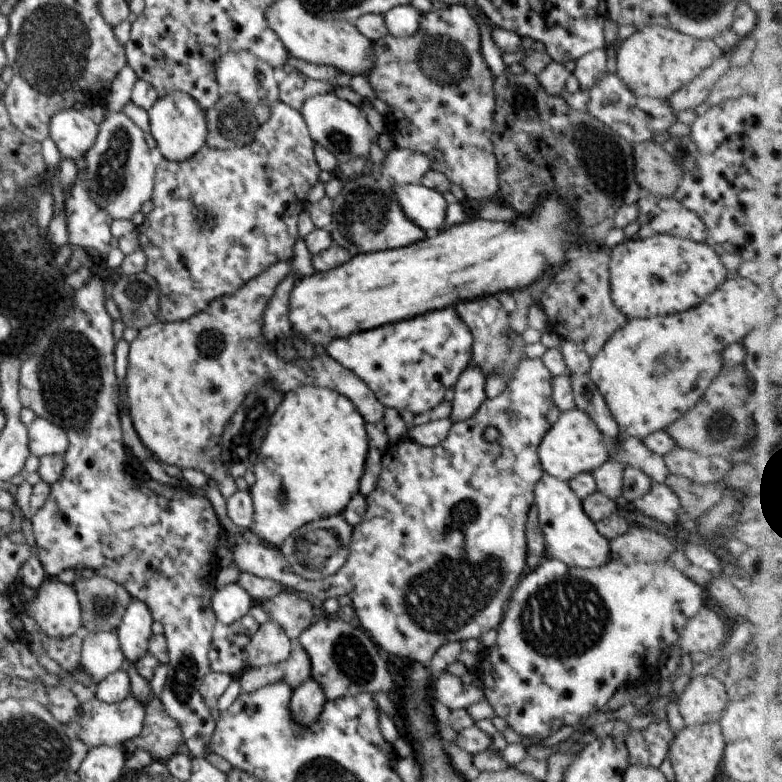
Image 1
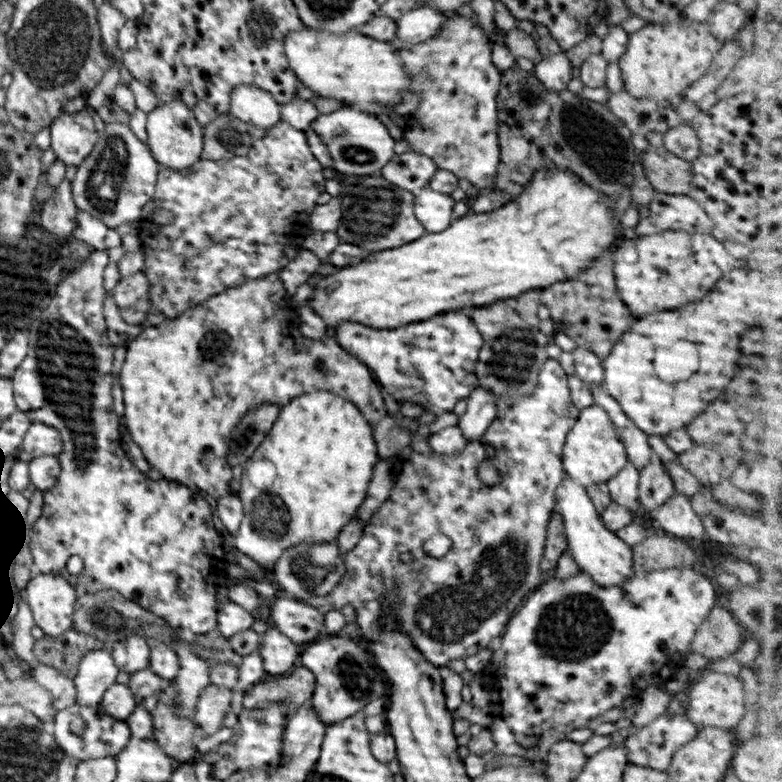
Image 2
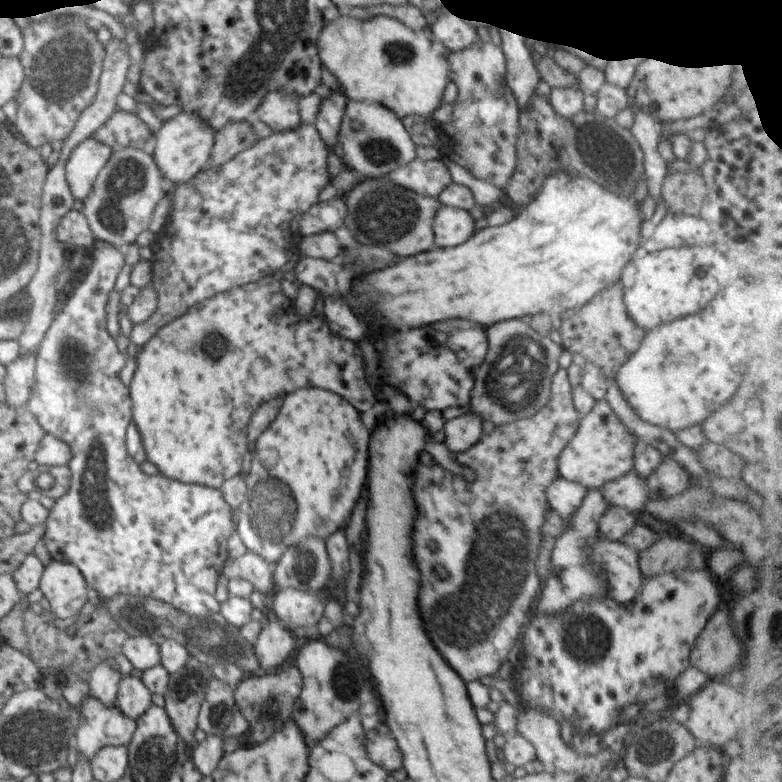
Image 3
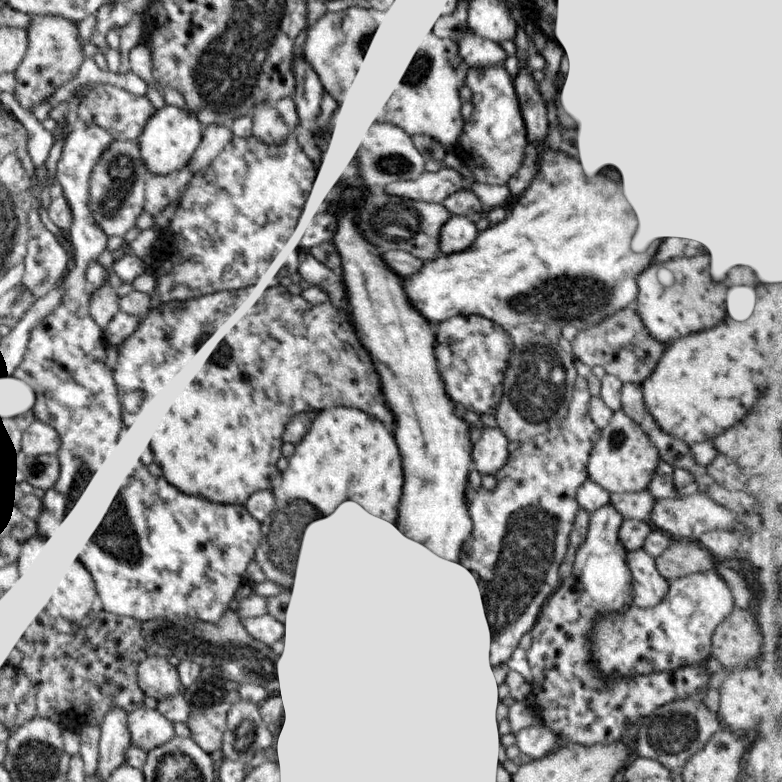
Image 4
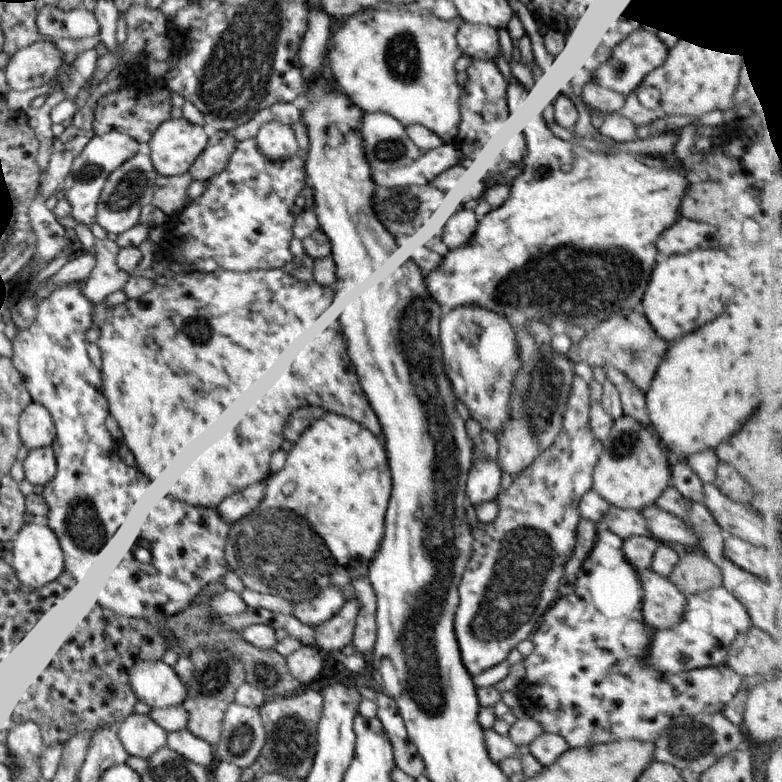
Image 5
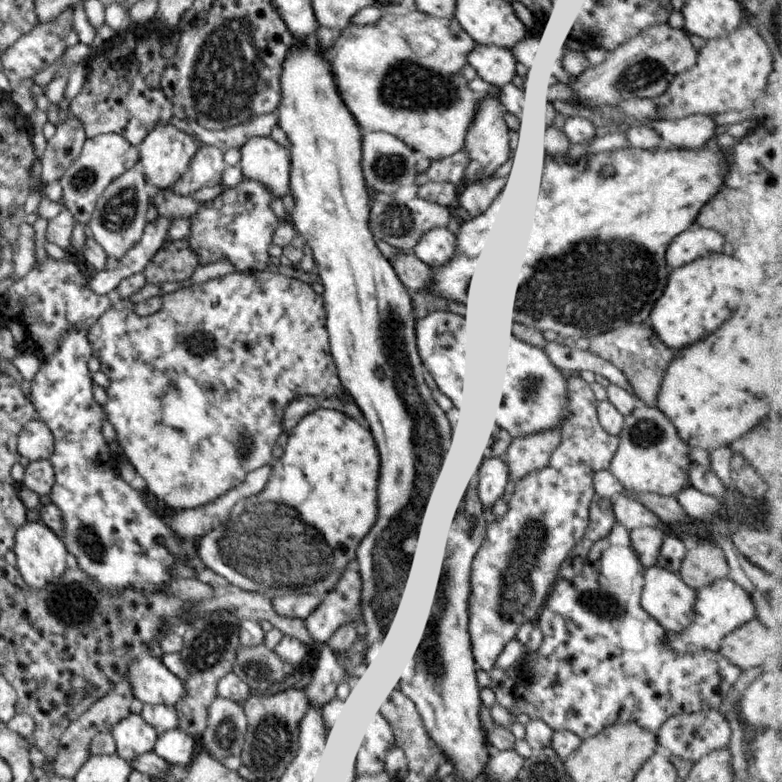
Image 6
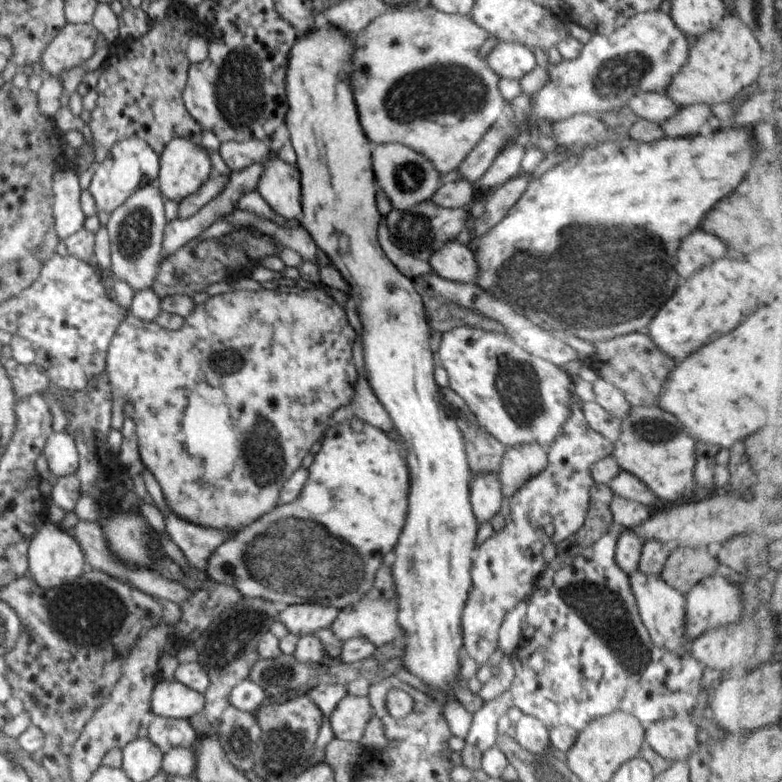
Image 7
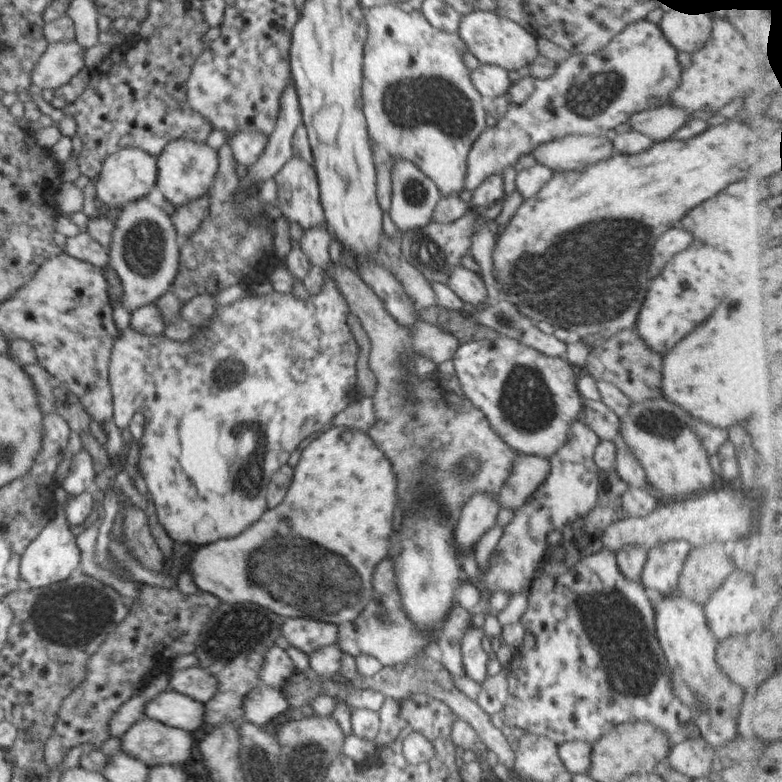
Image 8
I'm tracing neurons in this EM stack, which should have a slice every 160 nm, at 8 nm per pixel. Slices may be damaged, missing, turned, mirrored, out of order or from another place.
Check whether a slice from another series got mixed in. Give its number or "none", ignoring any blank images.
none

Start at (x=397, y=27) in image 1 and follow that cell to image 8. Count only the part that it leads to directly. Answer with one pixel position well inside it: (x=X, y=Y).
(x=489, y=82)

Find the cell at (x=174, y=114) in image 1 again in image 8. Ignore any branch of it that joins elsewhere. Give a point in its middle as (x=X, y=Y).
(x=187, y=170)

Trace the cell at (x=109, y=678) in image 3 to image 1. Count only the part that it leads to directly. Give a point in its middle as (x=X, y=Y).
(x=101, y=654)

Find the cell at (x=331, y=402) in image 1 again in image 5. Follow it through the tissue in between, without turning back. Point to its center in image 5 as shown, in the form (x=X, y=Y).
(x=322, y=520)

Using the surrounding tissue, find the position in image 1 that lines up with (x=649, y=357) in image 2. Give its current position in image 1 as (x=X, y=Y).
(x=643, y=364)

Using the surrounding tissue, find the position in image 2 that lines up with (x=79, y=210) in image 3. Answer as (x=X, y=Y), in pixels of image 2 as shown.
(x=70, y=194)

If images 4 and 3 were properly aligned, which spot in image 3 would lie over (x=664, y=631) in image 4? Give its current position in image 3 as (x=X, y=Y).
(x=652, y=641)

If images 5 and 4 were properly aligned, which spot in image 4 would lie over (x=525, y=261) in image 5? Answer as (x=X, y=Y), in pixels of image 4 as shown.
(x=529, y=278)

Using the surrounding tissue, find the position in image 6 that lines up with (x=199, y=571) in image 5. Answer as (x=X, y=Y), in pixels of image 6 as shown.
(x=187, y=561)

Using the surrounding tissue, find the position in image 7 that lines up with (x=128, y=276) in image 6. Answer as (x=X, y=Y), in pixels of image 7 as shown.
(x=145, y=287)

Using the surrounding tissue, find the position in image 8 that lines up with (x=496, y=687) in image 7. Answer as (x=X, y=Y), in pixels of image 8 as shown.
(x=491, y=698)

